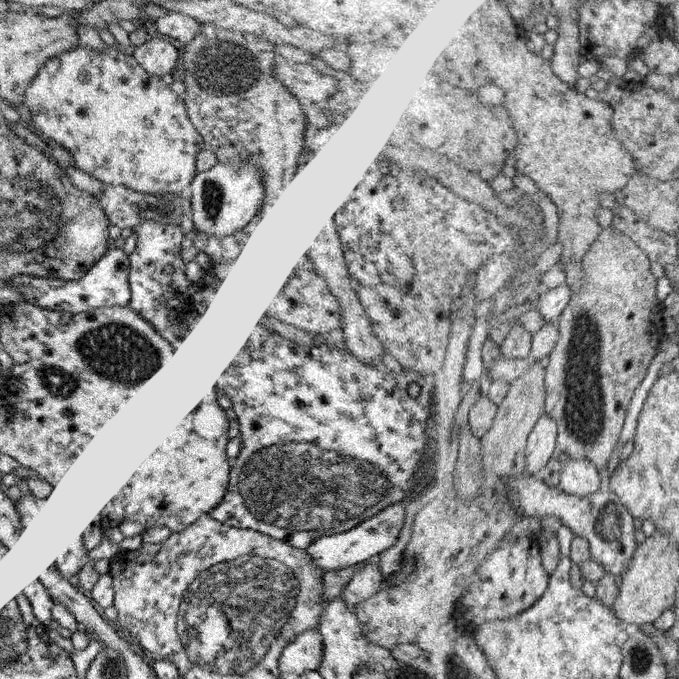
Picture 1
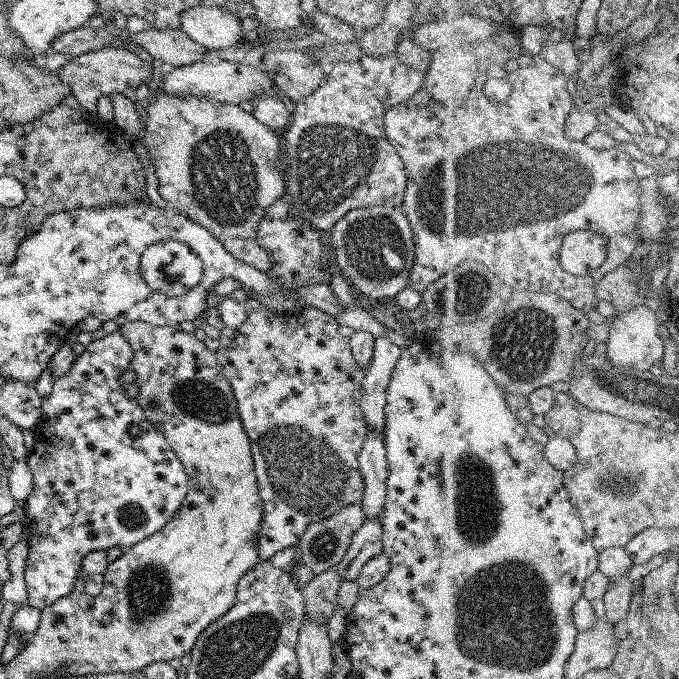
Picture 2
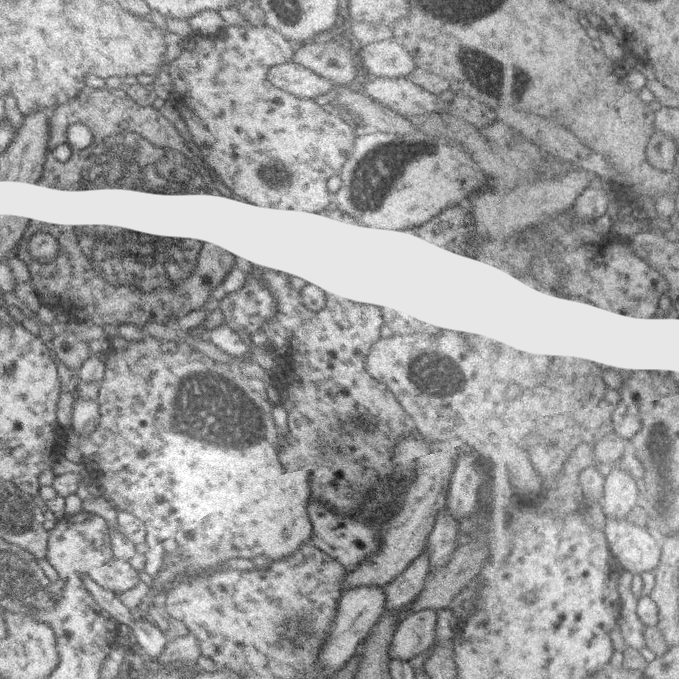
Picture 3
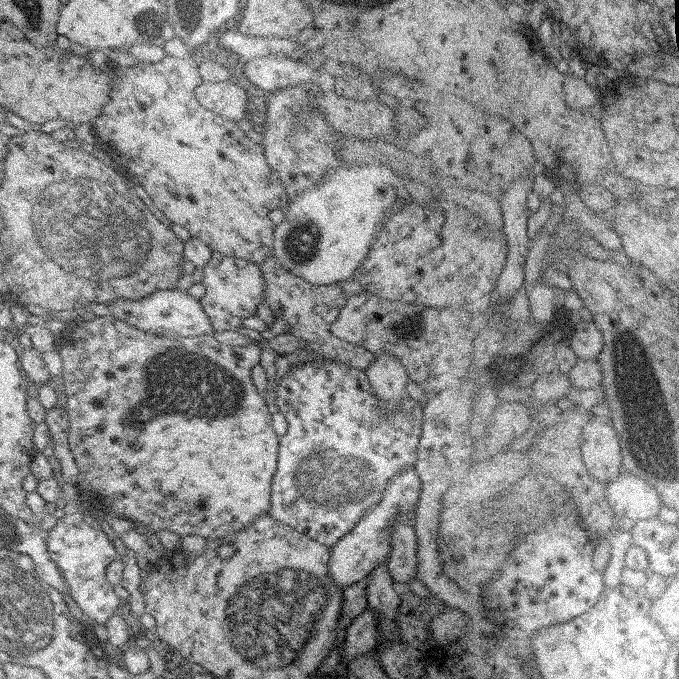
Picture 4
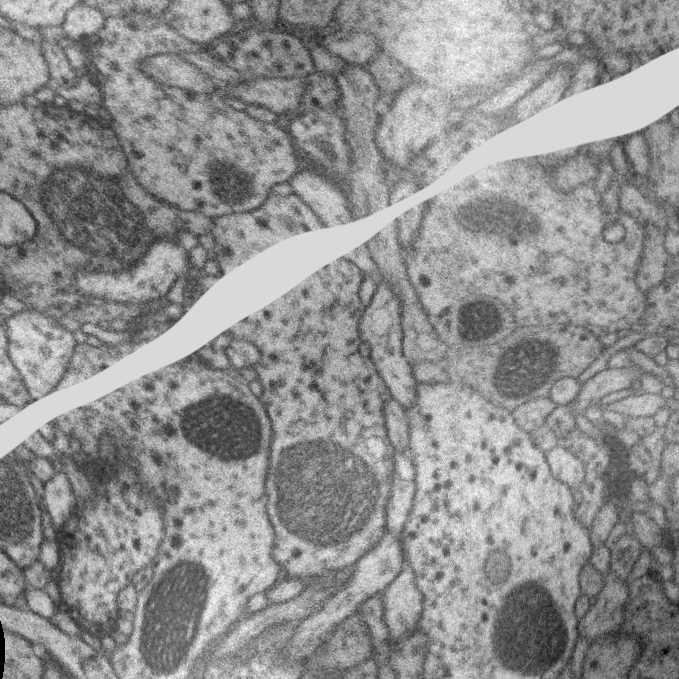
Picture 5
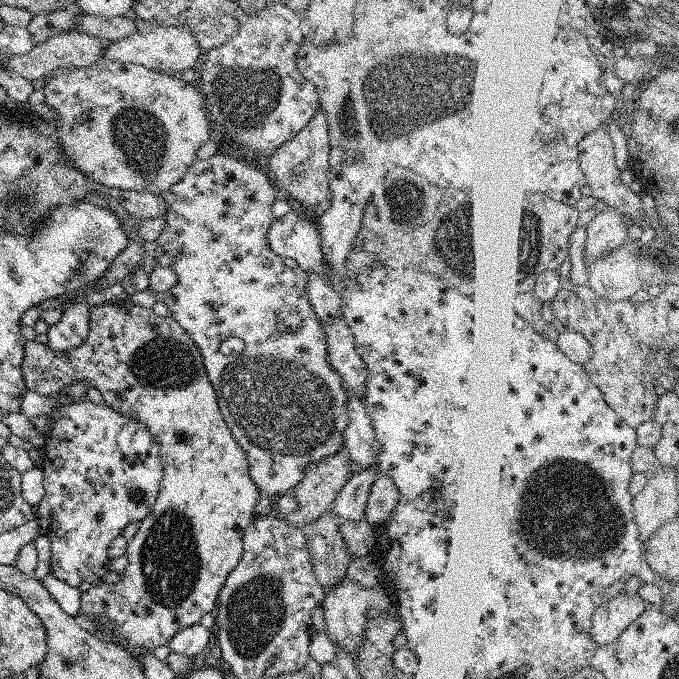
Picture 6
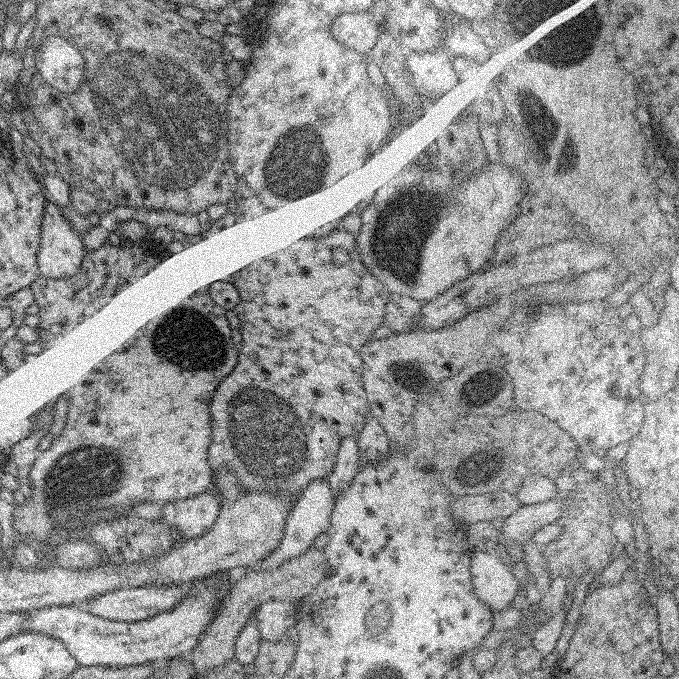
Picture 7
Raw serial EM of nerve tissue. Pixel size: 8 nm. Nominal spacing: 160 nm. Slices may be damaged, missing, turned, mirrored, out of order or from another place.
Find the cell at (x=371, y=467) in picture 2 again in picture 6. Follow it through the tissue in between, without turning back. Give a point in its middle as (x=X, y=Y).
(x=361, y=444)

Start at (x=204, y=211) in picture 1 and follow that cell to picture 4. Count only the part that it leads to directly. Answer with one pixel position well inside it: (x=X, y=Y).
(x=330, y=229)

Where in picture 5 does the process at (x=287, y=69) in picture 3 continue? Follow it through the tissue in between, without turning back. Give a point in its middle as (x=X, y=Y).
(x=172, y=70)

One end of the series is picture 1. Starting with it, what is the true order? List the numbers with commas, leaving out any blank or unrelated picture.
1, 4, 3, 7, 5, 6, 2

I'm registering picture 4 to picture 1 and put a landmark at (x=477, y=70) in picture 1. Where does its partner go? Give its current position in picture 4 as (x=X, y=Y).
(x=497, y=85)

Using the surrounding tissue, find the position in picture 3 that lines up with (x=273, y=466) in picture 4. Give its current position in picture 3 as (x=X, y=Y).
(x=299, y=491)

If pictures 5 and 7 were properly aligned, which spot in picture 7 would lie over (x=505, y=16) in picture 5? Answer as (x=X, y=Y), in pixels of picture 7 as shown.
(x=626, y=124)

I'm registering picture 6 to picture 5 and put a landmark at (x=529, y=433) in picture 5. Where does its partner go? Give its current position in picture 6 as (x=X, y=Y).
(x=535, y=331)

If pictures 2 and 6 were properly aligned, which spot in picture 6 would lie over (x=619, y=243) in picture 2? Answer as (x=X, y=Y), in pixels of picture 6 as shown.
(x=590, y=121)

